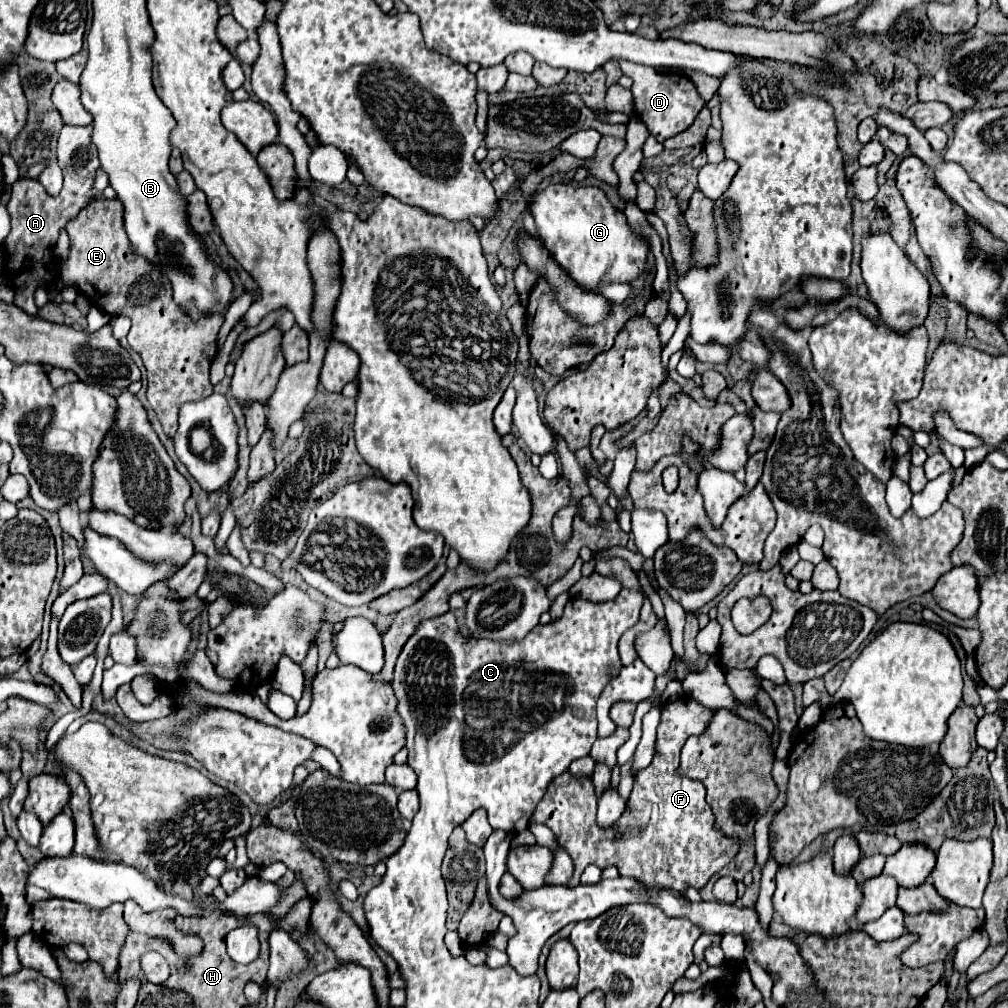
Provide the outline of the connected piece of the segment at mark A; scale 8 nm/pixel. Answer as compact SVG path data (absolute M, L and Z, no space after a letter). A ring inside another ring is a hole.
M64 125L58 133L58 165L64 173L64 187L56 197L50 197L37 179L19 178L11 186L8 213L12 217L12 231L4 239L2 249L8 255L8 281L14 287L14 305L26 311L28 315L36 315L38 307L34 303L34 291L38 287L52 287L58 277L58 267L54 265L54 247L60 237L60 231L66 227L70 219L74 219L90 201L98 197L94 189L94 177L100 169L98 149L90 141L92 127L74 127ZM12 273L30 273L32 277L12 277Z

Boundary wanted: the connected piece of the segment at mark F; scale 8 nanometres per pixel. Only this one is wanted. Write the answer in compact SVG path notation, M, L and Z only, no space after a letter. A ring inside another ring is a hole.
M682 695L676 701L666 701L660 707L660 725L658 725L658 741L656 741L656 755L652 763L646 769L640 769L634 773L634 789L626 801L626 811L622 817L616 821L614 827L600 827L596 821L596 795L594 795L594 785L590 777L578 777L572 775L570 771L554 777L538 803L532 821L546 825L554 835L556 841L568 851L568 855L574 861L574 875L568 881L568 887L576 887L580 881L582 871L594 863L600 869L616 865L620 877L630 877L642 883L646 889L672 889L686 897L686 889L702 889L708 879L718 873L724 865L728 865L734 855L740 849L740 843L736 837L724 835L720 829L714 825L714 815L712 809L706 805L706 789L700 781L688 779L678 773L680 767L680 749L686 743L688 737L692 735L702 735L706 727L710 725L710 719L714 717L714 709L708 709L694 701L690 695Z

